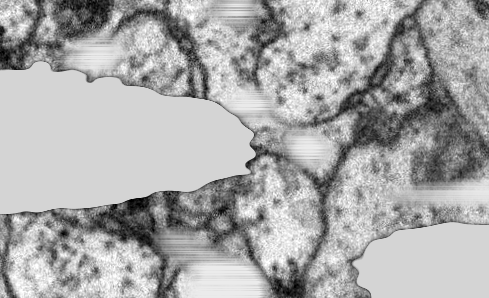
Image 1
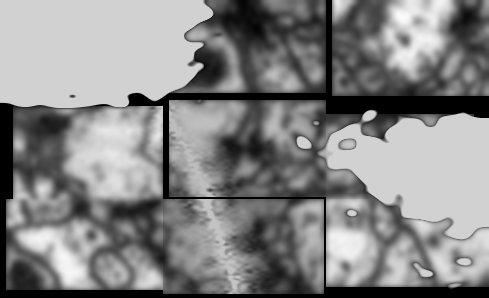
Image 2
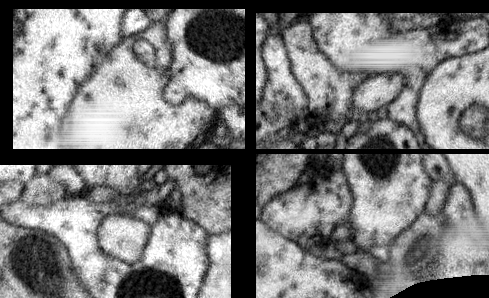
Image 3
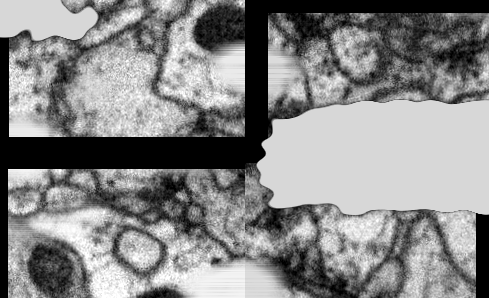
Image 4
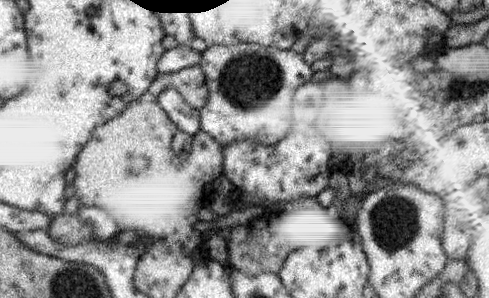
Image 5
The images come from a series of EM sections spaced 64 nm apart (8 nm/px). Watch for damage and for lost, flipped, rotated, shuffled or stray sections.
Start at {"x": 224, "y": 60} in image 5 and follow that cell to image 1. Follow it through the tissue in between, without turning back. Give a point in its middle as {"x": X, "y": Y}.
{"x": 144, "y": 65}

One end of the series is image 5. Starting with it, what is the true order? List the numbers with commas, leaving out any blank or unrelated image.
5, 3, 4, 2, 1

